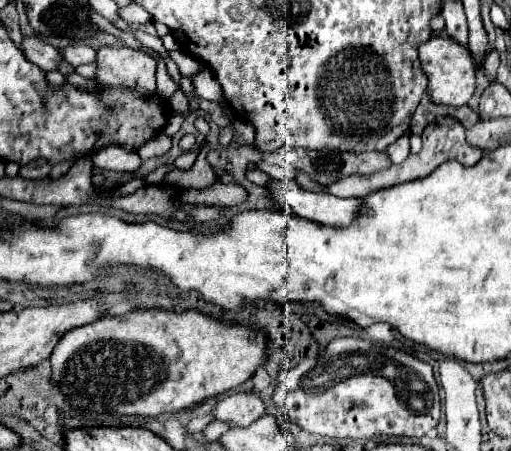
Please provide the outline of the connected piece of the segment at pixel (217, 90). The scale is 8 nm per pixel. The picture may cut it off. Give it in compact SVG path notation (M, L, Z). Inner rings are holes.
M203 69L197 75L193 75L191 81L195 85L195 93L201 99L207 99L207 101L213 101L213 103L219 103L221 101L221 95L223 95L221 93L221 85L217 83L215 75L209 69Z

